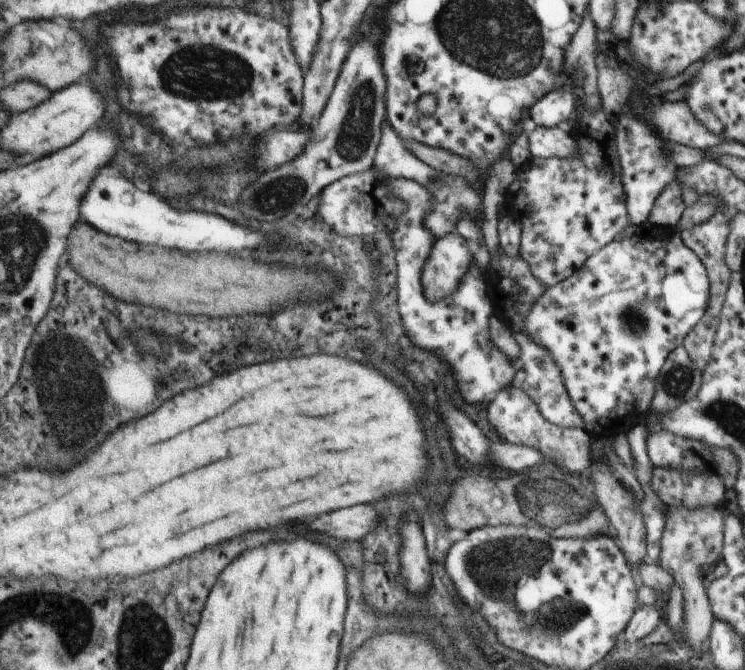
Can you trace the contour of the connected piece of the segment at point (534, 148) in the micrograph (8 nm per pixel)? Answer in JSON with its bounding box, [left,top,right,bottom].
[528,127,578,159]

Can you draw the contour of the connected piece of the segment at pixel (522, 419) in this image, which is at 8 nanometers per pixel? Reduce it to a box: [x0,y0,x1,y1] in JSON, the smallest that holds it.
[487,386,593,475]

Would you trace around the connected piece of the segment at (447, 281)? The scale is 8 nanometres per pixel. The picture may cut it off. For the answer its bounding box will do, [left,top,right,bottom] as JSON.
[421,232,473,303]

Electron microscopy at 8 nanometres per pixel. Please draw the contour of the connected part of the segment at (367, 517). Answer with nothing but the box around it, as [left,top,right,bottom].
[307,504,376,542]

